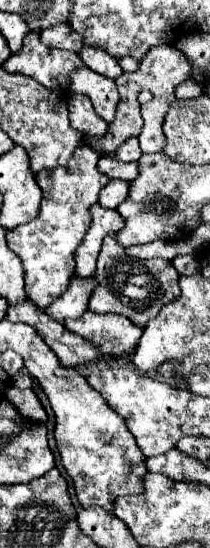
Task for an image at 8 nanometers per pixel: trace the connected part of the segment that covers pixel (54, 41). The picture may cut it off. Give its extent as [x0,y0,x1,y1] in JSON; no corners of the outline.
[41,24,83,52]

